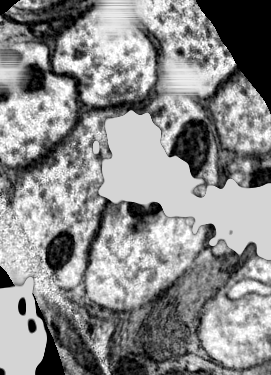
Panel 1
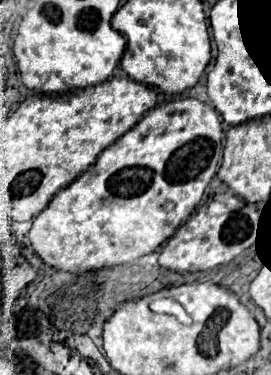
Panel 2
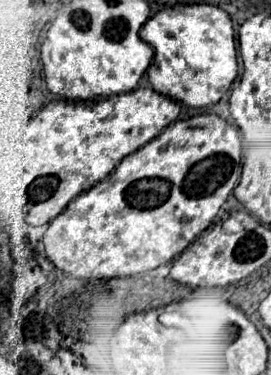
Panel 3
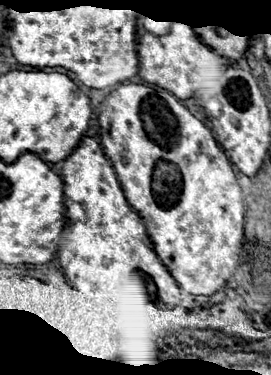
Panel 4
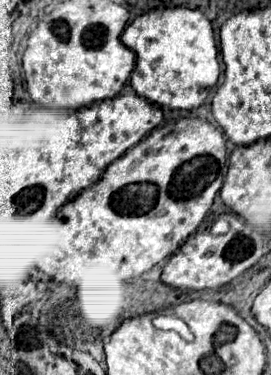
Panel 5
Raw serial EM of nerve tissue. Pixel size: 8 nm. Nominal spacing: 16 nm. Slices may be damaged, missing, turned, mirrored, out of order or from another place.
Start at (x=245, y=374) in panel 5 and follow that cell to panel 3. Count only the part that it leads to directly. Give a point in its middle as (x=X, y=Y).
(x=158, y=360)

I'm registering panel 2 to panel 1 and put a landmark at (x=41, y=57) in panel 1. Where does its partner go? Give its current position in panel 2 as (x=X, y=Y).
(x=108, y=5)

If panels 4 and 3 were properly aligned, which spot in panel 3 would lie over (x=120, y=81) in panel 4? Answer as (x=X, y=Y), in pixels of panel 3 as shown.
(x=240, y=130)

